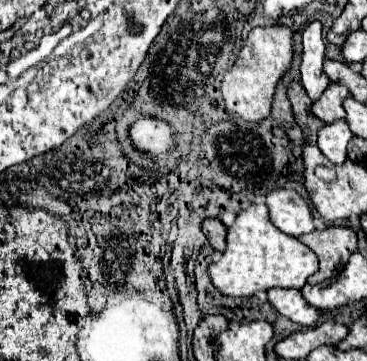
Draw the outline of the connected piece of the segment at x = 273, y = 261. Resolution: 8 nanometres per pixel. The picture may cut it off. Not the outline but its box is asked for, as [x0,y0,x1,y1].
[208,202,318,298]

